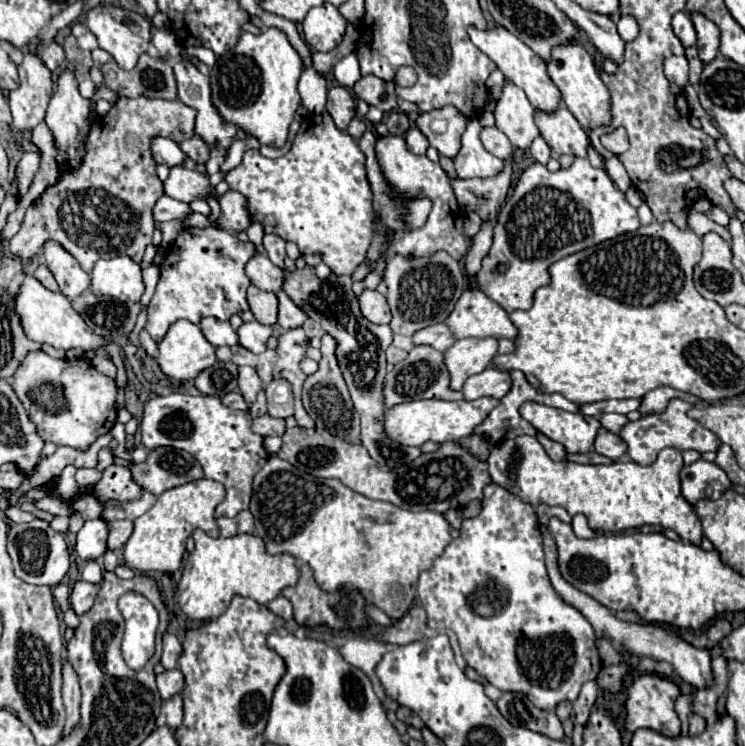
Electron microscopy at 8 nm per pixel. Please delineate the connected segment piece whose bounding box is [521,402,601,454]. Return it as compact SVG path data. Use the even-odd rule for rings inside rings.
M525 402L521 406L521 416L547 438L563 444L567 452L579 454L593 448L593 440L597 436L597 430L601 428L599 418L571 414L539 402Z

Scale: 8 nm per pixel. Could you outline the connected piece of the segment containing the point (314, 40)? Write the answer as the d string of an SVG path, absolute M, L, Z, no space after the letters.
M329 2L311 8L303 20L305 42L315 52L331 52L341 42L345 28L347 20Z

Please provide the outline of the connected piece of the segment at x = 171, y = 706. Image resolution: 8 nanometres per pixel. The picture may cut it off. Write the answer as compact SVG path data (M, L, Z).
M177 694L175 698L163 702L160 714L156 718L156 726L161 727L165 725L169 726L171 730L175 730L175 728L179 728L181 722L183 722L183 700Z

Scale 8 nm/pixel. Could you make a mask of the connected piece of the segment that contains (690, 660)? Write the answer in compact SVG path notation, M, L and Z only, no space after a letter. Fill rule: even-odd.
M539 524L541 528L541 534L543 534L543 550L545 550L545 566L547 566L547 574L551 578L551 586L555 588L555 592L563 598L563 602L571 604L573 608L577 608L589 622L591 626L595 628L595 634L597 638L607 638L607 640L613 640L617 642L625 652L629 654L635 654L635 656L649 656L653 660L665 660L669 662L675 672L679 674L679 678L687 684L691 684L693 688L697 690L703 690L703 688L709 688L713 684L713 676L711 676L711 656L709 656L709 650L701 650L701 648L695 648L691 646L689 642L681 640L679 636L675 634L669 634L665 628L661 626L653 626L653 624L637 624L637 622L623 622L619 620L609 608L605 608L603 604L599 604L595 598L591 598L589 594L577 590L575 586L571 586L569 582L563 580L563 576L559 574L559 568L557 568L557 548L555 548L555 540L551 536L551 532L547 530L547 526Z

